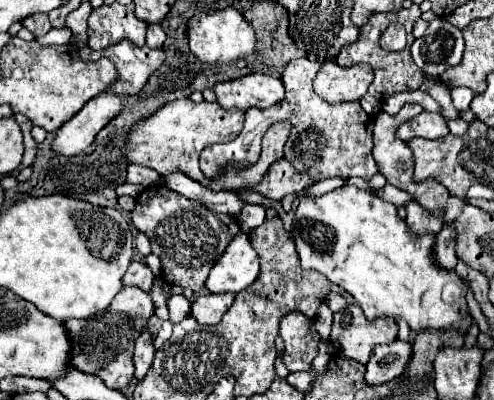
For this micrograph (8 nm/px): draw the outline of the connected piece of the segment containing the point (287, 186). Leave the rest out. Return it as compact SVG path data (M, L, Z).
M280 159L268 169L264 179L250 189L258 191L260 195L264 195L268 199L280 201L284 195L296 195L312 185L314 185L314 181L308 181L308 177L304 177L304 173L296 173L296 169L292 169L290 161Z

